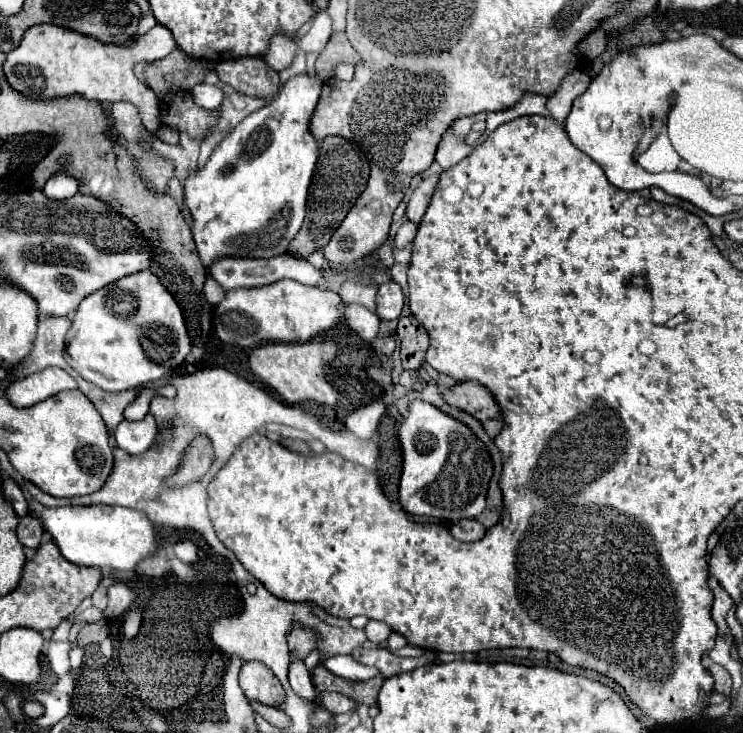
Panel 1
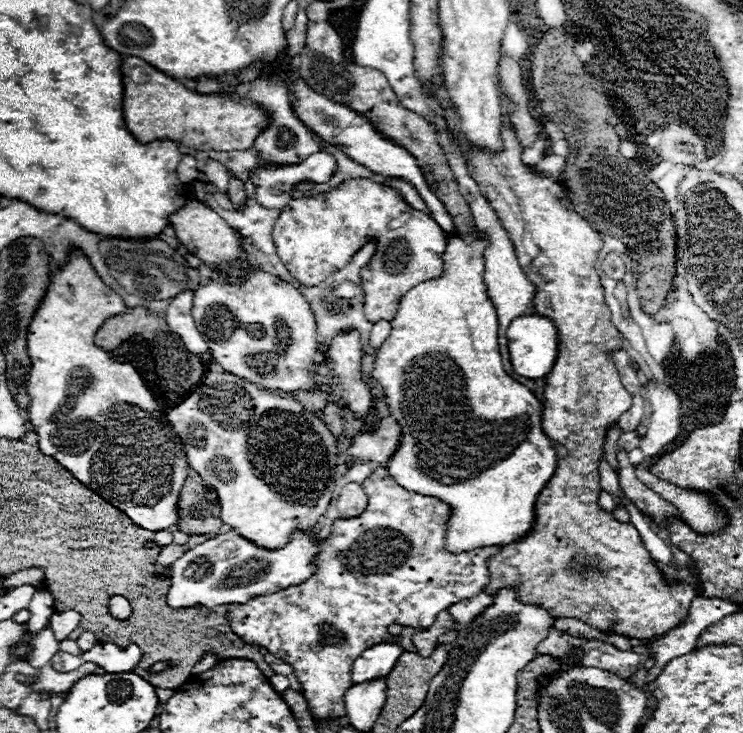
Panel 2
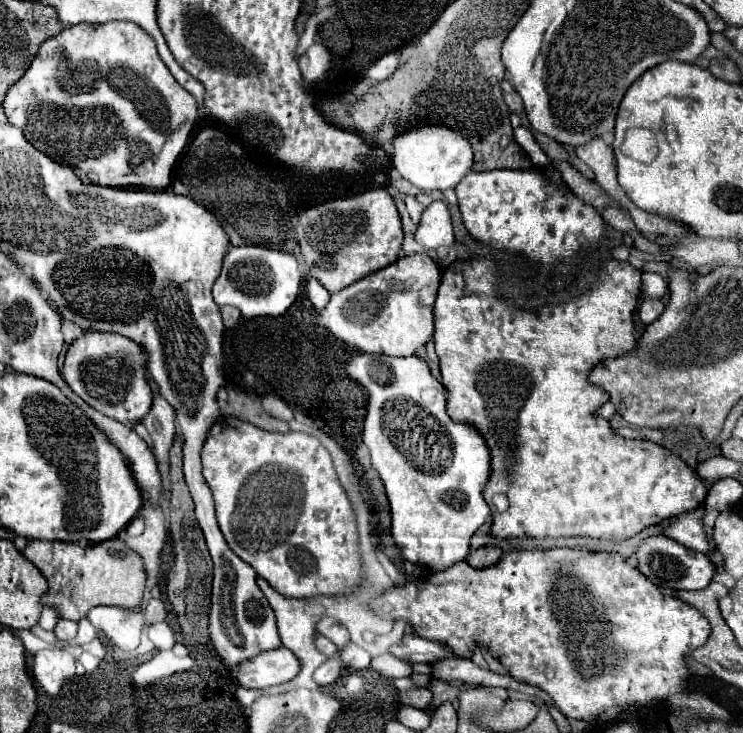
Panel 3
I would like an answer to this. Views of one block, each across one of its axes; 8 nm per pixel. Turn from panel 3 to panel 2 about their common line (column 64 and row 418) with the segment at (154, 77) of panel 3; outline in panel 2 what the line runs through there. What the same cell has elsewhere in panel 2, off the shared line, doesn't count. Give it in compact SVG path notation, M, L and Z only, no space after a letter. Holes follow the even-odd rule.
M74 254L64 268L52 272L44 302L28 326L28 354L32 358L30 380L26 384L30 394L28 420L38 434L40 452L60 462L76 480L122 510L132 522L158 532L176 526L180 520L178 498L190 466L176 430L164 416L154 414L160 406L136 368L112 360L108 352L94 344L94 334L102 322L126 310L122 298L98 278L86 256Z

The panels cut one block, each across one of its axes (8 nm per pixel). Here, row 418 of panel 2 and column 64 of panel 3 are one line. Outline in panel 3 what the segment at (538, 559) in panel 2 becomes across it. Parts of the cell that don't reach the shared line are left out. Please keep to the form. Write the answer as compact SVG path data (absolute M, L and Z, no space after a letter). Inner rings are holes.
M112 538L92 546L78 546L70 542L28 542L22 556L30 560L48 580L50 592L44 594L42 604L56 606L60 618L80 622L90 608L98 604L138 610L146 588L146 568L140 554L128 548L122 538Z

